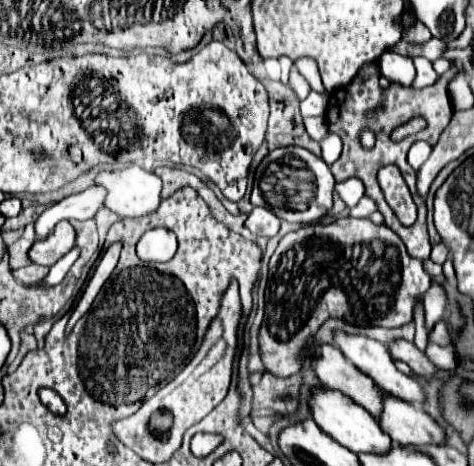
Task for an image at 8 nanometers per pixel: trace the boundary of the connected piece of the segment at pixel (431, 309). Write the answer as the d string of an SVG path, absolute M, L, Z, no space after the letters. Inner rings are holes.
M432 284L430 290L424 294L424 326L426 332L430 334L434 324L442 320L446 314L446 294L440 286Z

